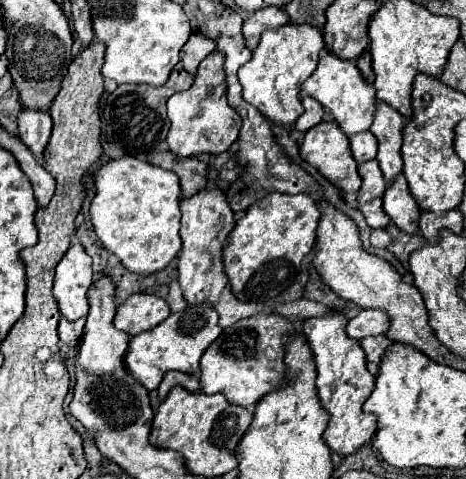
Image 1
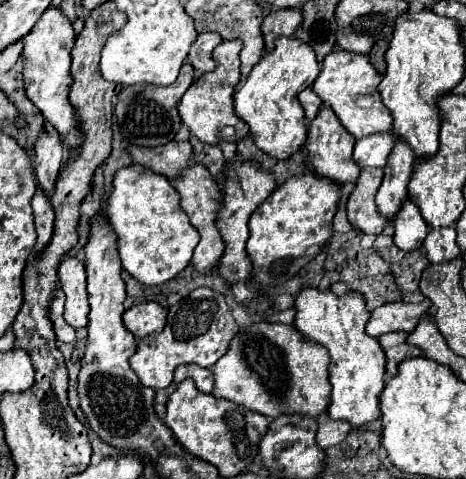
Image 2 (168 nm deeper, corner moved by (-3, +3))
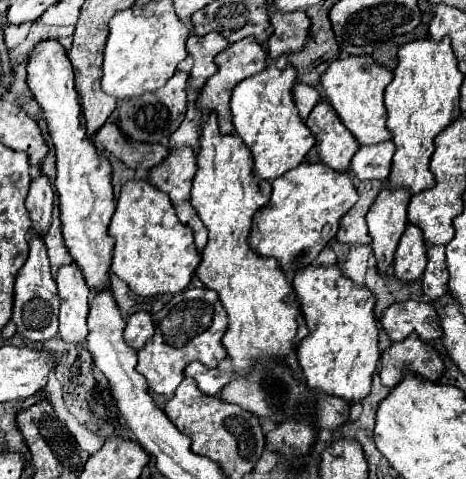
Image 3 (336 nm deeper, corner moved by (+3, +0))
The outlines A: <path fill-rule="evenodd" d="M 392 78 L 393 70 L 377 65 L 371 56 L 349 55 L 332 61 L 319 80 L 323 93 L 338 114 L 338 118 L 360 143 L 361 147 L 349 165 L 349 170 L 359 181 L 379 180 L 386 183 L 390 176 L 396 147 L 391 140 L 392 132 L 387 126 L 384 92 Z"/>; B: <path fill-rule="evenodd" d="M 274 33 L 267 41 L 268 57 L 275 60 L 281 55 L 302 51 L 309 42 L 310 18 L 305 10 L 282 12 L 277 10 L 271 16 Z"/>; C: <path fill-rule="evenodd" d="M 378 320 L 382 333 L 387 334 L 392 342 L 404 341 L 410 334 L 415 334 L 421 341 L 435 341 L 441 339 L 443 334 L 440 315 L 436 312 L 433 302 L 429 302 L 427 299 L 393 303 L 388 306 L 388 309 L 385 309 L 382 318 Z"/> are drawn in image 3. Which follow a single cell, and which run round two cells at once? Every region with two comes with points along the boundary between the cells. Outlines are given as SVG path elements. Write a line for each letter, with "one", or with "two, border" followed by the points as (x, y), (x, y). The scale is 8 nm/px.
A: two, border (390, 140), (375, 143), (361, 146)
B: one
C: one

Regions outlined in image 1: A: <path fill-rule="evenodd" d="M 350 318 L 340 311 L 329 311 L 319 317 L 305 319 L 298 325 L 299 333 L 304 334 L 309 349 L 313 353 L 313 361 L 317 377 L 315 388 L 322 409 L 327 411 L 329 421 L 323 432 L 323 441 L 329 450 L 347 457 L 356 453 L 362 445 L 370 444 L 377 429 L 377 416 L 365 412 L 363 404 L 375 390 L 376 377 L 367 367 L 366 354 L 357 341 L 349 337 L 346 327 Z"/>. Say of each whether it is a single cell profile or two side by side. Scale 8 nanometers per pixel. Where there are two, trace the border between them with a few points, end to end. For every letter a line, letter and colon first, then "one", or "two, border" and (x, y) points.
A: one

